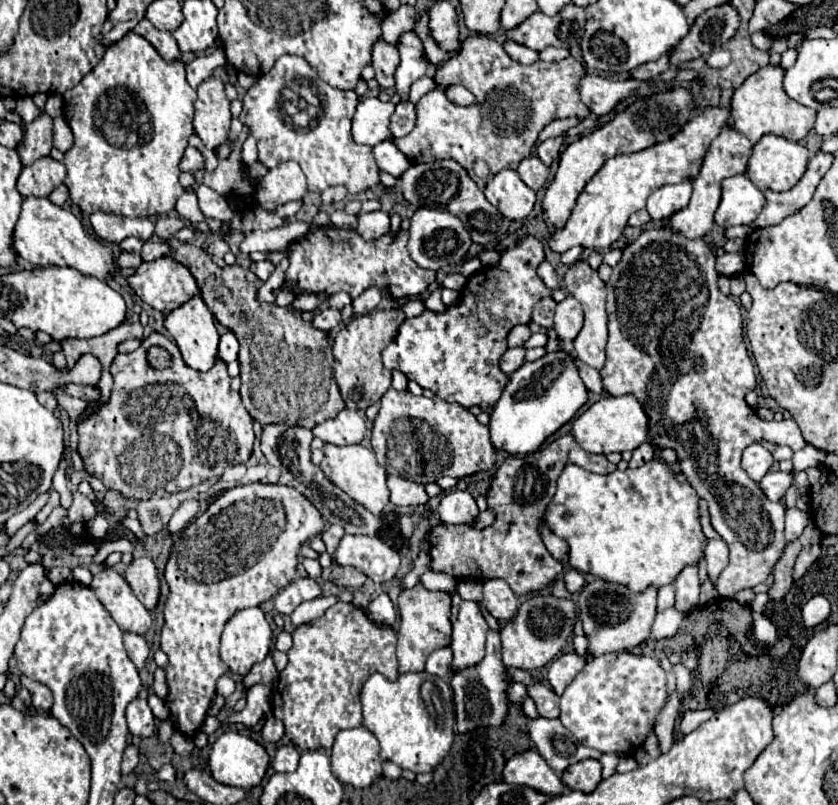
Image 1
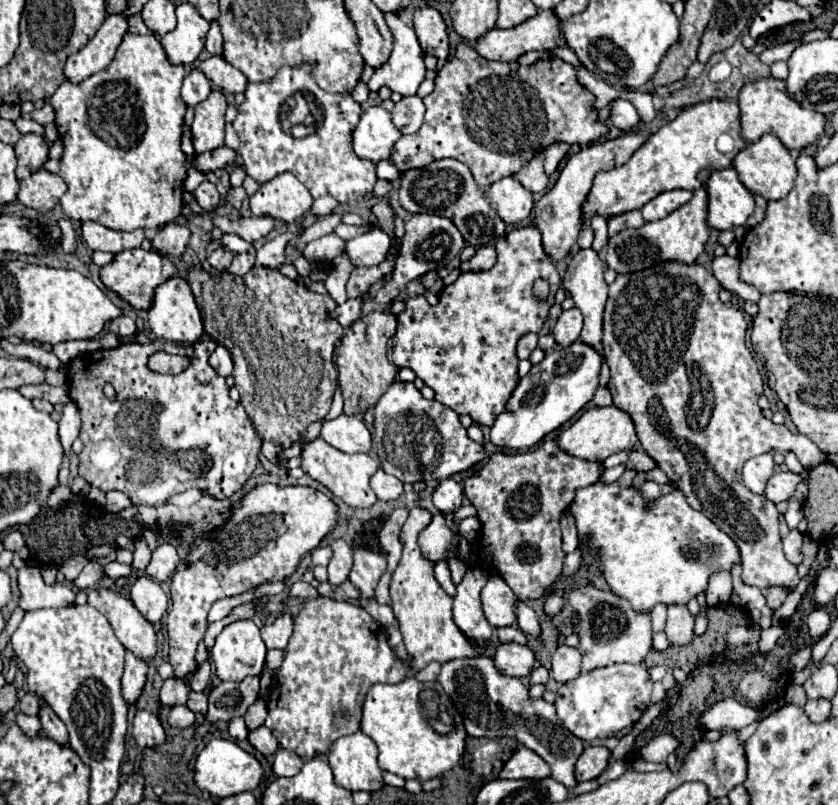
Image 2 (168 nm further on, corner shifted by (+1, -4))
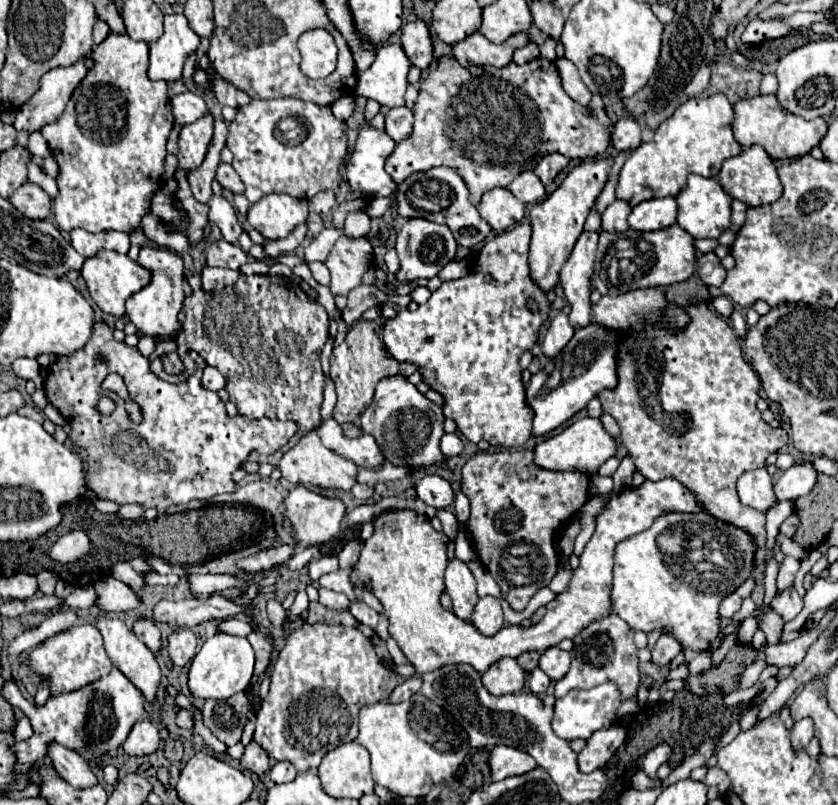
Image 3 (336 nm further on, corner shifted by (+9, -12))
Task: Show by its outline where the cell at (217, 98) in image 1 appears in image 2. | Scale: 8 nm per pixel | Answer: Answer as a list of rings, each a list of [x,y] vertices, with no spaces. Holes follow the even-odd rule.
[[[213,90],[207,100],[195,106],[195,120],[191,126],[195,154],[223,146],[225,110],[227,110],[227,100],[219,90]]]

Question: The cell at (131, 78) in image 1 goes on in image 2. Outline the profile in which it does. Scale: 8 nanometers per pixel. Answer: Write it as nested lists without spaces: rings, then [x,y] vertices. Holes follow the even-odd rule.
[[[127,32],[123,36],[123,42],[117,48],[117,54],[115,54],[113,62],[105,70],[89,76],[81,84],[61,84],[57,88],[57,92],[49,98],[49,104],[55,110],[55,124],[57,124],[57,130],[59,130],[59,138],[63,142],[63,148],[65,148],[63,150],[63,156],[61,156],[61,172],[59,172],[59,176],[67,184],[67,192],[61,198],[61,206],[63,206],[63,212],[65,212],[65,216],[69,220],[79,220],[79,222],[93,220],[93,222],[99,222],[99,224],[111,228],[111,230],[131,232],[131,230],[137,230],[137,228],[161,228],[167,222],[173,222],[181,214],[183,180],[187,178],[187,160],[185,160],[185,154],[179,148],[179,144],[181,144],[183,116],[185,116],[185,110],[187,110],[187,104],[179,96],[183,78],[185,78],[185,68],[183,66],[171,66],[169,64],[167,56],[165,56],[165,50],[161,48],[161,44],[155,38],[155,34],[139,36],[139,34]]]

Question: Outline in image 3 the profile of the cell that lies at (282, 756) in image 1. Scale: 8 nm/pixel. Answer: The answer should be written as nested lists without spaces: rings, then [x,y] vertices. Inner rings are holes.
[[[275,762],[273,768],[269,770],[269,778],[271,778],[275,784],[291,782],[295,776],[297,776],[297,770],[295,770],[293,764],[289,764],[289,762]]]

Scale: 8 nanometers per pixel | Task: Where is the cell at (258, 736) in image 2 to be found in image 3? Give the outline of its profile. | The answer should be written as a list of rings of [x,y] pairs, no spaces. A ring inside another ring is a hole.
[[[253,740],[245,746],[245,752],[241,756],[241,766],[253,774],[263,774],[269,770],[269,756],[265,756],[265,750]]]

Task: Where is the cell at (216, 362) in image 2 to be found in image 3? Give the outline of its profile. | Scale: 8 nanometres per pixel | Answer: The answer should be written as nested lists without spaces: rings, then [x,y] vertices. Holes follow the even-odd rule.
[[[205,366],[203,368],[203,386],[209,390],[221,390],[225,386],[225,378],[221,376],[221,372],[213,366]]]

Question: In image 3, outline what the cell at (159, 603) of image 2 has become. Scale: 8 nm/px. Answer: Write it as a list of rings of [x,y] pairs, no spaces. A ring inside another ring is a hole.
[[[139,618],[139,620],[133,624],[133,632],[137,634],[137,638],[139,638],[151,652],[157,652],[157,650],[161,648],[161,632],[159,632],[159,628],[155,626],[155,622],[145,620],[145,618]]]

